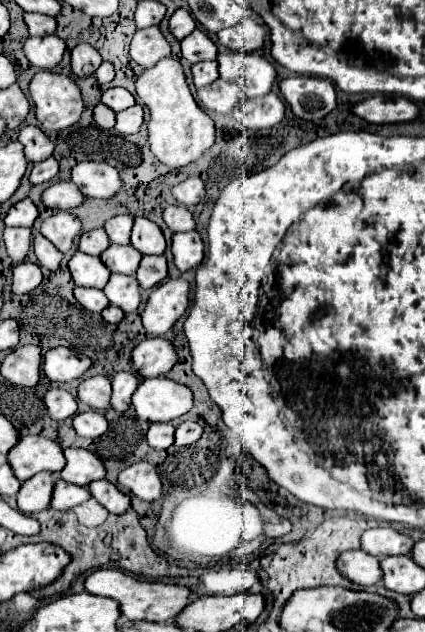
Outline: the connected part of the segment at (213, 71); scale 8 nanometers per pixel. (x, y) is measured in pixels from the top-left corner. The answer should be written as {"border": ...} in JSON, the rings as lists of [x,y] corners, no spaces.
{"border":[[[204,60],[198,64],[192,64],[192,76],[194,76],[196,88],[212,84],[218,78],[218,62],[216,60]]]}

